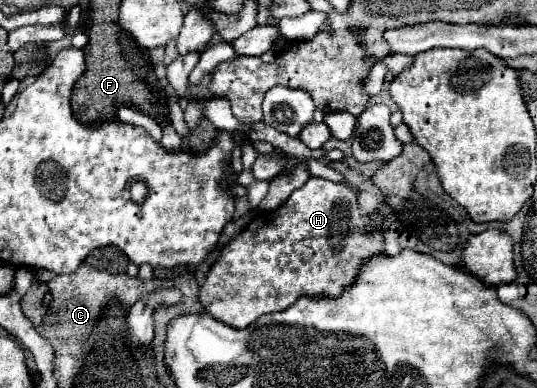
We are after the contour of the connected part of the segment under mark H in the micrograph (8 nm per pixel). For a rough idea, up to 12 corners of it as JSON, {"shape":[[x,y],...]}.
{"shape":[[310,178],[222,248],[200,288],[246,328],[338,296],[384,252],[380,212]]}

